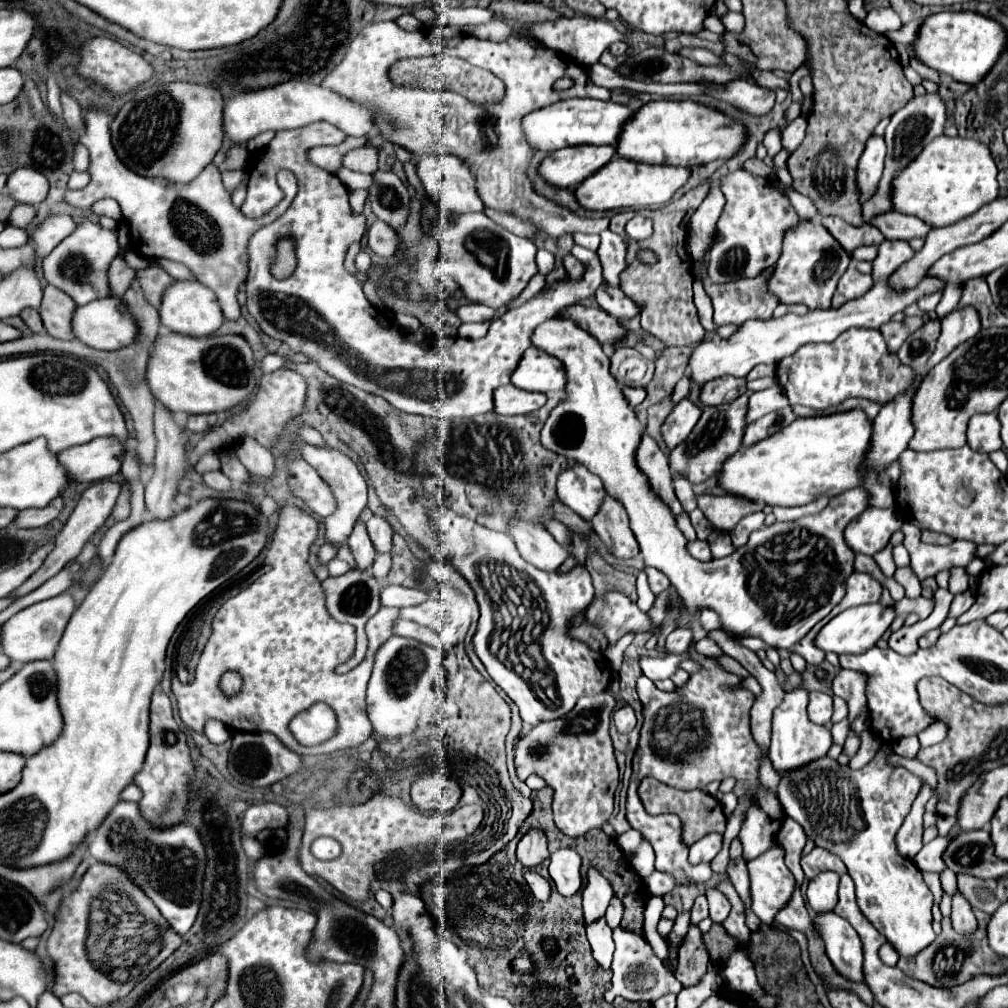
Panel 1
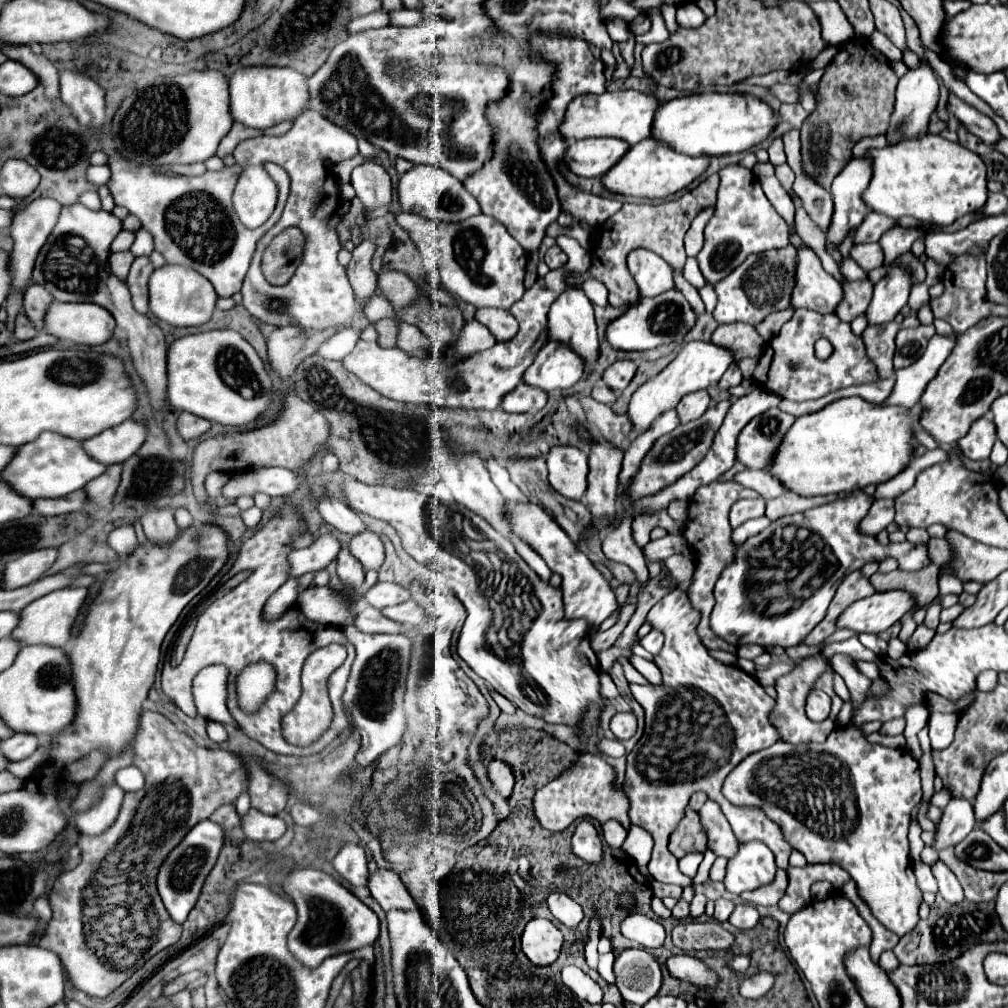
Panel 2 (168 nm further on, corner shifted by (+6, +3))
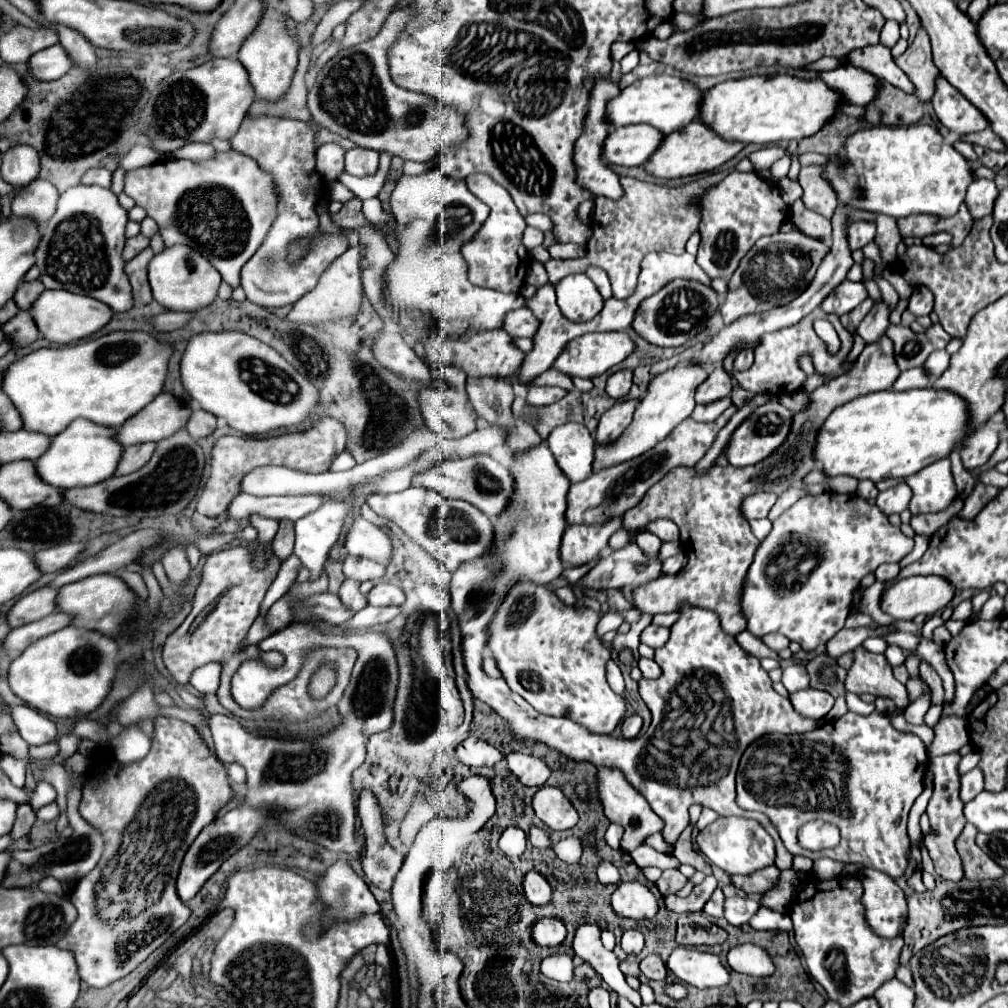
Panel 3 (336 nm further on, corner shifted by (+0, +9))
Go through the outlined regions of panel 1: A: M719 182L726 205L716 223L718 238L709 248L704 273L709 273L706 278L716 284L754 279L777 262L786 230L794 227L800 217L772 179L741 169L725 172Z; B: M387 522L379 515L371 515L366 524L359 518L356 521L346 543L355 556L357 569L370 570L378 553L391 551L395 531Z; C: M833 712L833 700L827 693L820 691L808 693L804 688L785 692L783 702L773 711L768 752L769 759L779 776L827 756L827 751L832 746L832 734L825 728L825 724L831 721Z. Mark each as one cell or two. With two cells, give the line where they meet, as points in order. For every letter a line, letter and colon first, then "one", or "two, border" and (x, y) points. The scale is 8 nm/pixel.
A: one
B: two, border (366, 524), (367, 534), (378, 552)
C: two, border (808, 693), (805, 707), (807, 716), (812, 722), (824, 726)

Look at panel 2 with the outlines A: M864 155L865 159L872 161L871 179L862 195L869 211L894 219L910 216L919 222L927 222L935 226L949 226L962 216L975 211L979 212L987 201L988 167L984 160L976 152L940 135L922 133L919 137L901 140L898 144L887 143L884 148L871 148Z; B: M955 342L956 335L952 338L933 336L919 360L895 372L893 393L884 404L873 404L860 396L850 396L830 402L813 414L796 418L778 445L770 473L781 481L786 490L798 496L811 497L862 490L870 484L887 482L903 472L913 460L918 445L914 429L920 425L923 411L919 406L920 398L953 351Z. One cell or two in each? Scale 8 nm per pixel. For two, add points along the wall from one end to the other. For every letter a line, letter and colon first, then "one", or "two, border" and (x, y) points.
A: one
B: two, border (885, 403), (912, 408), (918, 406)

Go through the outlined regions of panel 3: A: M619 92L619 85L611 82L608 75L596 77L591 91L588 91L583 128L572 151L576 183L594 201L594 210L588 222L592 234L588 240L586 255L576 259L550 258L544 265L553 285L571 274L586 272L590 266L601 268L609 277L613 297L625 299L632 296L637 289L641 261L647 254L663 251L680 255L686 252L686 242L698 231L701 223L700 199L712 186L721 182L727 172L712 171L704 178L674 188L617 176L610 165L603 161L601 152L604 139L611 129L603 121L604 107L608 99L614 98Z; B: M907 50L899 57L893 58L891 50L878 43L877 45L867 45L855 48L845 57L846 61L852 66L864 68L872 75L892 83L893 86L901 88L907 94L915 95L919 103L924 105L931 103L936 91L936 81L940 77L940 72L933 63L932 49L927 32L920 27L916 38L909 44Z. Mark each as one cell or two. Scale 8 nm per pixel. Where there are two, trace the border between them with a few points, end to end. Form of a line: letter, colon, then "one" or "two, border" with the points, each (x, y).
A: two, border (620, 177), (619, 181), (624, 192), (621, 197), (614, 200), (600, 195), (593, 200)
B: two, border (894, 58), (896, 65), (911, 82), (914, 94)

